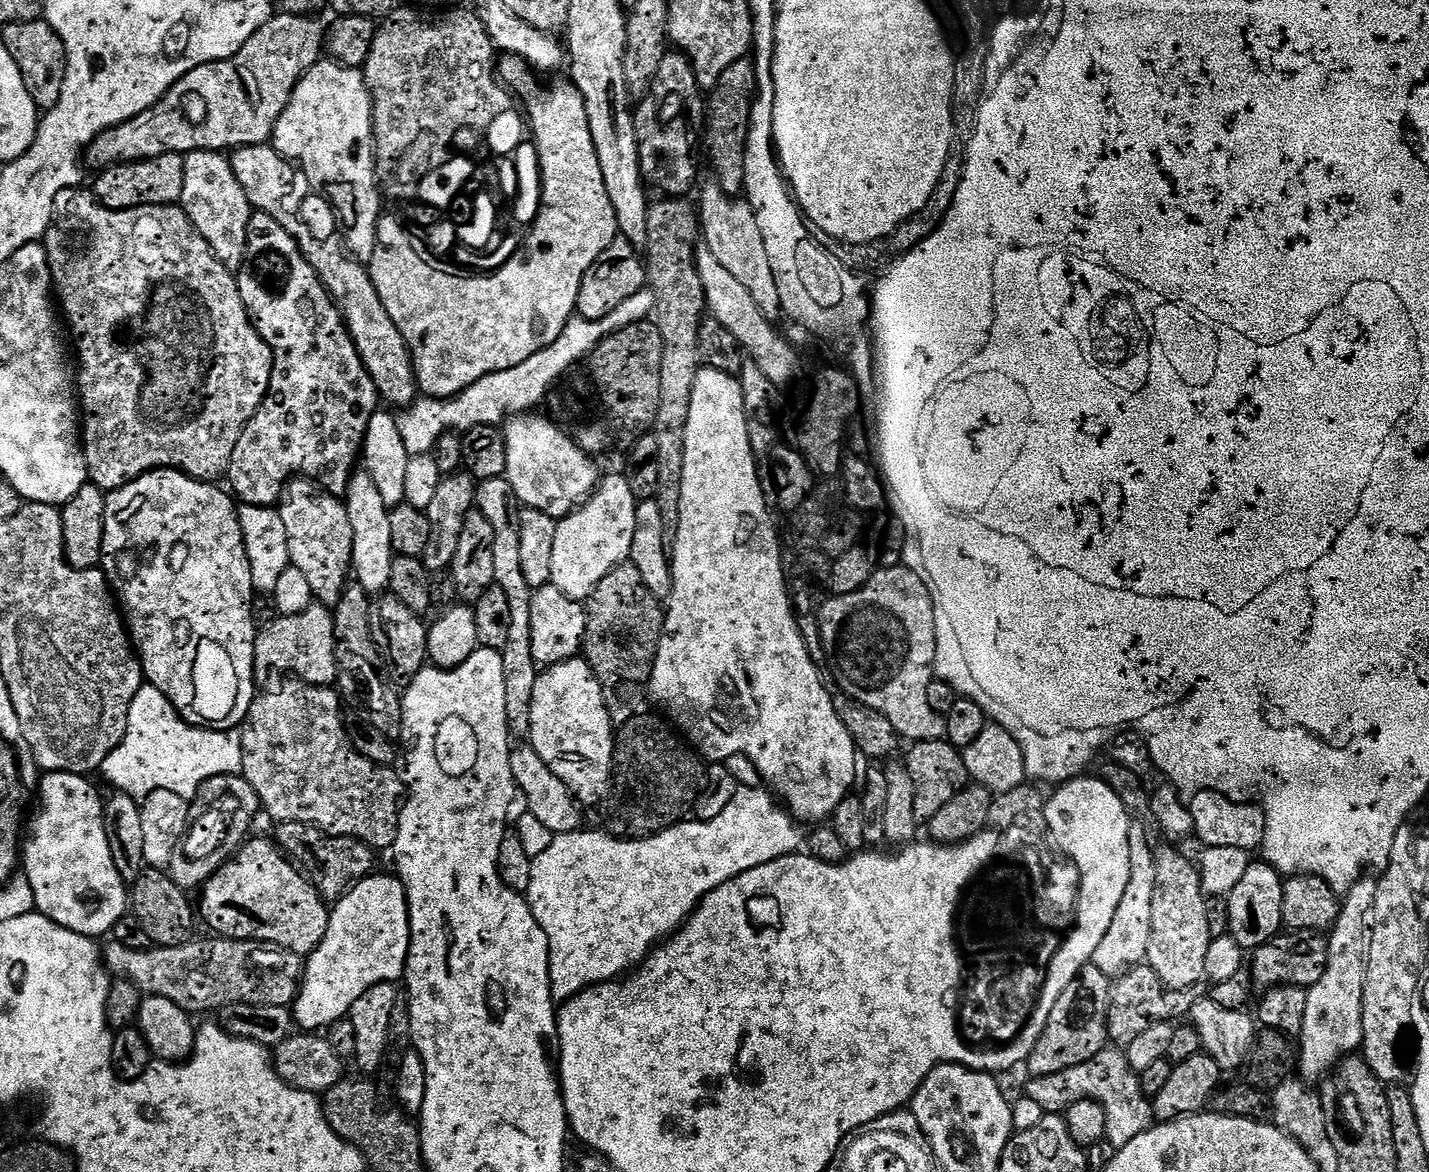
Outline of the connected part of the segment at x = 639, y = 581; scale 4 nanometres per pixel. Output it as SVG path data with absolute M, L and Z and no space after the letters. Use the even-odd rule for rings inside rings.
M625 562L616 565L608 572L610 580L606 584L600 580L595 587L602 598L587 601L588 625L586 626L582 648L585 653L588 651L586 659L600 680L600 685L604 687L609 705L616 706L616 704L632 704L643 692L645 695L652 678L652 667L656 661L656 651L660 645L660 637L664 634L666 608L661 597L659 600L656 597L659 595L650 586L646 586L642 574L638 574L638 566Z

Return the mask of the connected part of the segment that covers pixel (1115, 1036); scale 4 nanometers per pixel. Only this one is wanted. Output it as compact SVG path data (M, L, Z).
M1146 962L1121 973L1111 990L1111 1009L1108 1012L1108 1037L1120 1048L1126 1048L1139 1035L1158 1021L1172 1022L1174 1018L1188 1016L1194 1005L1205 999L1203 983L1188 988L1169 989L1158 978L1157 972Z

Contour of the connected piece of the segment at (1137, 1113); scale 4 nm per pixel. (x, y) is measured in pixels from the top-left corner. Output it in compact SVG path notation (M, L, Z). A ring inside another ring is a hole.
M1105 1047L1104 1051L1099 1052L1094 1058L1084 1060L1080 1064L1072 1064L1054 1074L1033 1076L1027 1082L1029 1084L1028 1088L1026 1088L1026 1095L1034 1098L1034 1102L1038 1102L1038 1106L1042 1106L1042 1110L1046 1114L1063 1113L1074 1102L1079 1100L1097 1100L1106 1110L1106 1118L1108 1119L1107 1143L1113 1144L1118 1150L1125 1148L1130 1142L1134 1142L1134 1138L1138 1138L1138 1134L1142 1134L1147 1128L1153 1127L1153 1101L1150 1099L1144 1085L1140 1083L1138 1073L1130 1066L1127 1055L1115 1047Z

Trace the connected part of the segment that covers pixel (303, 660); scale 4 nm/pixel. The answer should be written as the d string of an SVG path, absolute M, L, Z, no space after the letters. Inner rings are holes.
M313 606L304 613L296 615L281 615L256 637L256 674L264 678L267 672L272 672L281 664L288 668L297 664L301 668L303 679L310 684L325 686L333 683L338 665L336 663L336 635L334 634L334 615L331 611L322 614L322 606Z

